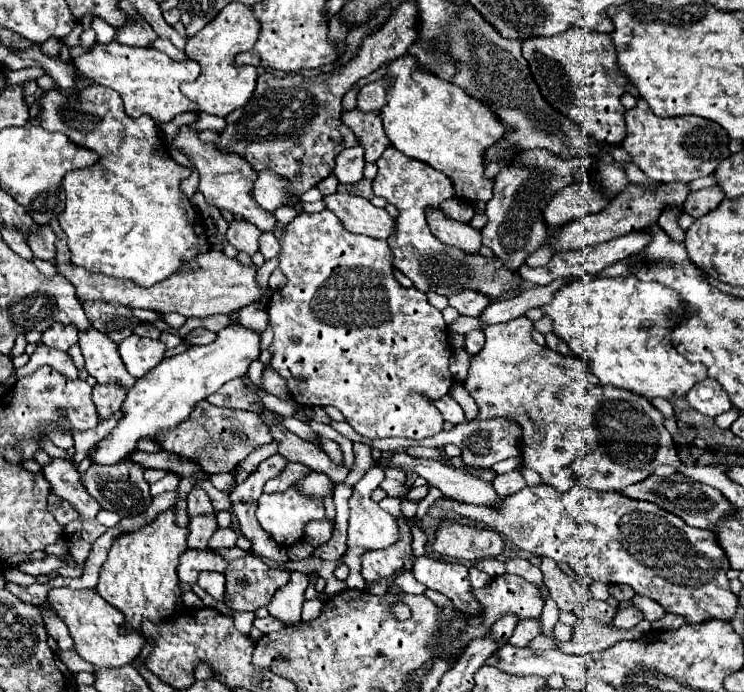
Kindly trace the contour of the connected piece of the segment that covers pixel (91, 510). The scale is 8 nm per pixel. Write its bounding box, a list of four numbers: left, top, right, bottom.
[41,458,101,520]

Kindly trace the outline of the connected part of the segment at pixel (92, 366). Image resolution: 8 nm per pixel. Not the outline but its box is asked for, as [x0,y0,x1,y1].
[79,328,137,390]

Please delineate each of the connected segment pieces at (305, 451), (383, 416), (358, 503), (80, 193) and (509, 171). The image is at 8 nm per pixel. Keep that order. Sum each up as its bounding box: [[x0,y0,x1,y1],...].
[[271,424,349,484],[269,210,453,440],[343,466,399,590],[39,84,209,288],[481,150,591,270]]

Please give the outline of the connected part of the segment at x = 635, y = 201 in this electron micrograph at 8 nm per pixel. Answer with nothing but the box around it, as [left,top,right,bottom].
[553,182,689,252]

